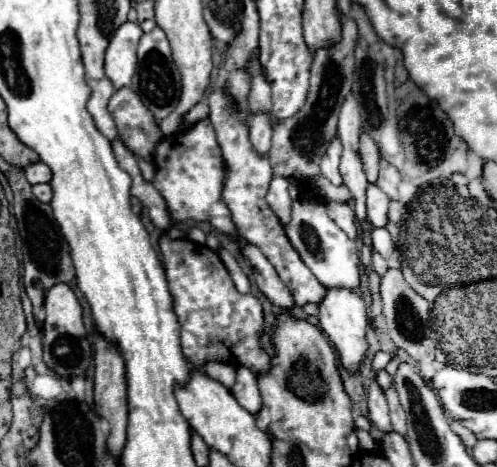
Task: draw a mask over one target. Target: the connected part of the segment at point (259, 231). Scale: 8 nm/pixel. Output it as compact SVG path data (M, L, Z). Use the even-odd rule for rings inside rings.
M220 88L214 94L210 94L208 104L210 104L210 122L216 130L218 144L222 148L222 156L226 162L226 180L224 180L222 196L224 196L226 206L230 208L232 222L236 224L238 234L248 244L258 246L260 252L270 260L270 264L278 272L280 280L290 288L298 306L308 304L308 302L320 304L326 296L324 286L320 286L320 282L316 282L316 278L308 270L308 266L304 266L304 262L300 260L300 256L296 254L292 244L288 242L284 226L280 224L276 214L272 214L270 206L264 200L270 180L272 180L272 168L268 166L268 158L260 158L256 154L256 150L252 150L252 144L248 138L248 112L236 110L232 106L232 100L224 92L226 90Z

